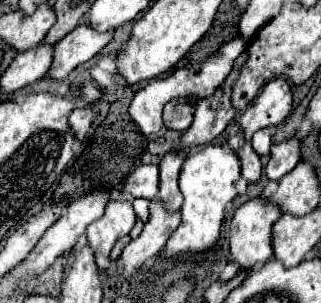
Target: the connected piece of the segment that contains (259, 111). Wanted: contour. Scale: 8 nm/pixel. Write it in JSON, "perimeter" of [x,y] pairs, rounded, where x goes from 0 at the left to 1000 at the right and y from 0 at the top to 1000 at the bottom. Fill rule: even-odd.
{"perimeter":[[[857,257],[832,271],[745,389],[763,455],[782,462],[801,429],[875,409],[907,376],[907,337],[913,284],[888,257]]]}

